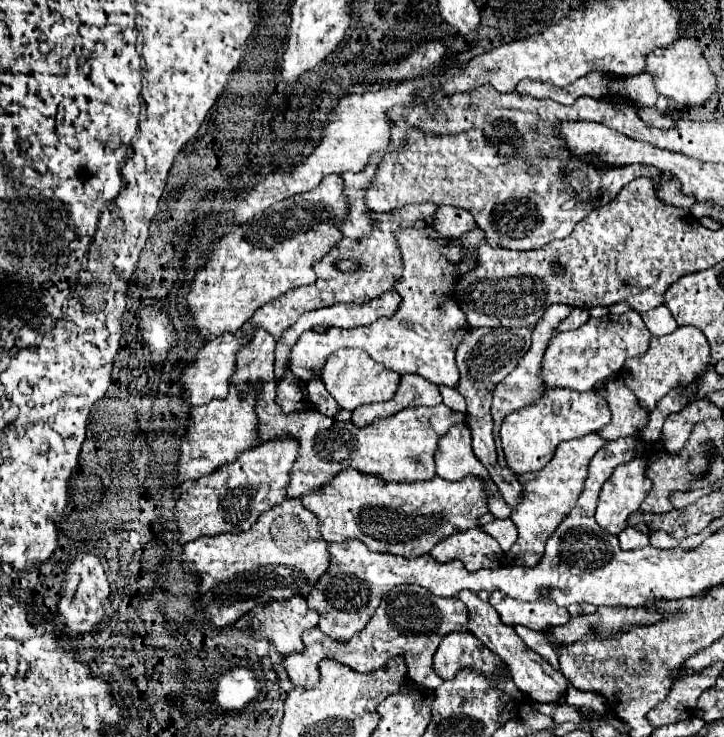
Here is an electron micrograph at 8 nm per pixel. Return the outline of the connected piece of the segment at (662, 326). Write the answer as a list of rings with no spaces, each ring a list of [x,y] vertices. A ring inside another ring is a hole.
[[[665,305],[651,309],[649,313],[643,313],[641,317],[645,325],[651,329],[651,335],[669,335],[673,333],[673,329],[677,329],[677,321],[673,319],[673,315],[669,313]]]

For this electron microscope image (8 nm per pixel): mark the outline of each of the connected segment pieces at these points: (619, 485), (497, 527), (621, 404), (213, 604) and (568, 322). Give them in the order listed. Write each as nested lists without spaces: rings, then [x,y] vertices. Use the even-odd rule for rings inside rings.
[[[635,457],[623,465],[617,465],[613,475],[603,483],[601,493],[599,493],[599,503],[597,503],[597,513],[595,513],[595,521],[607,531],[607,533],[621,533],[627,527],[627,517],[635,511],[639,511],[641,501],[647,497],[647,493],[651,491],[653,481],[649,481],[649,477],[645,475],[647,469],[647,459],[643,457]]]
[[[495,519],[481,527],[485,533],[489,533],[495,541],[499,541],[501,549],[507,553],[511,549],[511,541],[517,541],[517,527],[511,519]]]
[[[621,375],[607,377],[593,389],[607,401],[611,409],[611,423],[597,431],[599,437],[619,439],[629,435],[639,435],[647,427],[649,413],[639,407],[637,397],[633,397],[633,391],[625,387]]]
[[[287,497],[283,503],[261,513],[259,519],[253,523],[253,527],[245,533],[239,535],[221,533],[215,537],[199,537],[195,541],[185,543],[183,547],[185,571],[201,575],[201,585],[199,585],[201,609],[211,619],[211,623],[217,627],[231,625],[253,607],[265,605],[269,599],[281,601],[293,593],[301,593],[303,597],[307,597],[309,591],[319,581],[319,577],[331,565],[331,555],[327,551],[329,543],[325,543],[325,539],[321,537],[319,527],[321,521],[317,519],[315,513],[303,507],[299,497]]]
[[[573,309],[571,311],[571,315],[557,327],[557,333],[561,333],[561,331],[571,331],[571,329],[577,329],[577,327],[581,327],[585,321],[589,319],[589,313],[587,313],[587,309]]]

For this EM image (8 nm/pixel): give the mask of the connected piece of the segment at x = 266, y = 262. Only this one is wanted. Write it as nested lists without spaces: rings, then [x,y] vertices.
[[[329,175],[325,177],[325,181],[321,181],[317,189],[287,197],[285,201],[271,205],[265,213],[259,213],[247,223],[235,227],[233,233],[215,243],[209,261],[195,275],[193,291],[187,295],[187,307],[195,317],[195,325],[199,327],[201,337],[211,339],[225,331],[237,333],[261,305],[281,297],[283,293],[295,287],[313,285],[317,281],[313,265],[321,261],[321,257],[325,257],[343,239],[339,223],[347,215],[349,215],[349,197],[345,195],[345,183],[337,175]]]

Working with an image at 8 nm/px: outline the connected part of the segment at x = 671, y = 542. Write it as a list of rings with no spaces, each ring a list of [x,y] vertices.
[[[655,531],[655,533],[651,533],[649,539],[651,539],[651,545],[657,547],[657,549],[673,549],[673,547],[681,545],[681,541],[669,537],[669,535],[663,533],[663,531]]]

